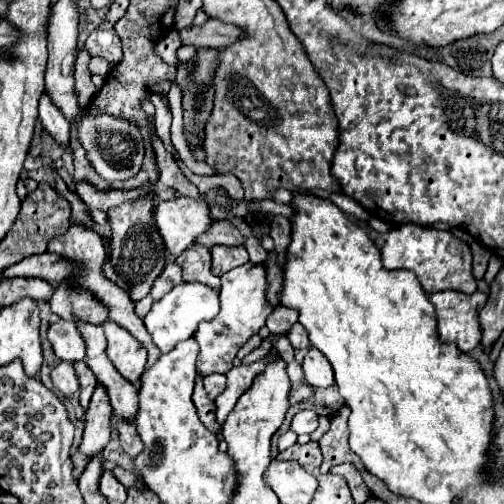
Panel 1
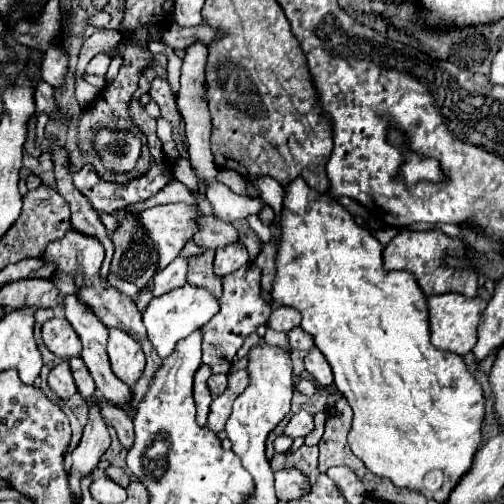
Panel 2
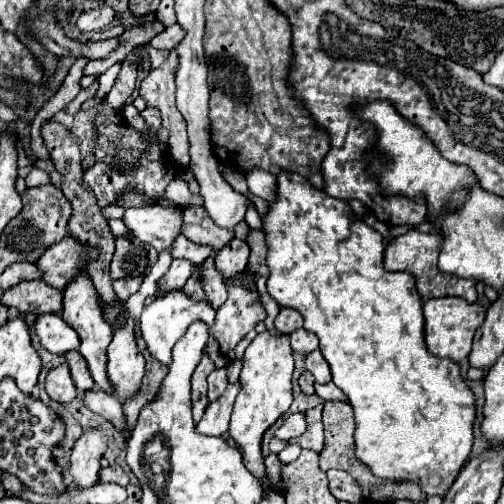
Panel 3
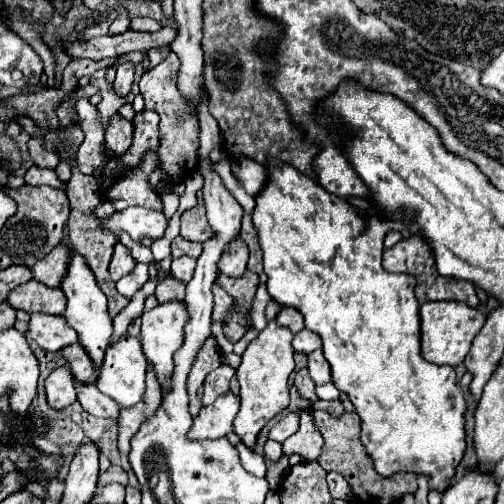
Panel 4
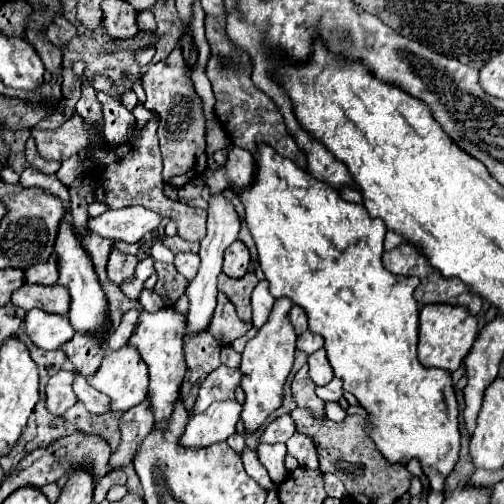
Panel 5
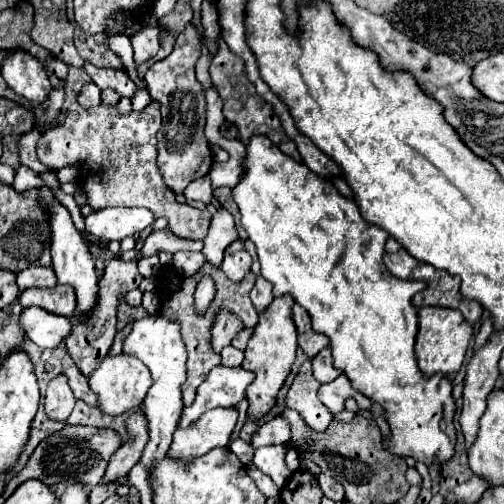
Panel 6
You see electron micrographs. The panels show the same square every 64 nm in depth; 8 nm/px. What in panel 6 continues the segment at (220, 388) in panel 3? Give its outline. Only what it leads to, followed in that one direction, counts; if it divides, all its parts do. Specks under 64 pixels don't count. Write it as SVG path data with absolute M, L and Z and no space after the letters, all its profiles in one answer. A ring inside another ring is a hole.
M220 364L220 366L212 368L212 372L206 376L206 380L198 386L194 404L190 408L182 410L178 426L188 428L210 408L236 406L244 398L244 390L252 380L254 380L254 374L240 366L226 368Z

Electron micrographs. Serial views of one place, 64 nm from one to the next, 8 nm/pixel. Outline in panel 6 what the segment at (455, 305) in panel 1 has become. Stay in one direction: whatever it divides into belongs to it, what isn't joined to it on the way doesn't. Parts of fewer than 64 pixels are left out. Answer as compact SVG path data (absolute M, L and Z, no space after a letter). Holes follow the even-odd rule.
M428 306L418 310L418 336L416 336L416 358L424 376L432 376L436 372L456 374L464 362L468 344L472 340L474 326L464 320L458 310Z

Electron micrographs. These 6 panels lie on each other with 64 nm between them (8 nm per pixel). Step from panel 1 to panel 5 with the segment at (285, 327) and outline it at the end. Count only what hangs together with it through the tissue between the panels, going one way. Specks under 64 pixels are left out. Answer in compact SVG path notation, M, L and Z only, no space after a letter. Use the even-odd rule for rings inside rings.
M292 306L290 312L288 312L288 320L290 324L294 326L294 332L296 334L302 334L304 330L308 330L308 322L306 322L306 314L300 306Z

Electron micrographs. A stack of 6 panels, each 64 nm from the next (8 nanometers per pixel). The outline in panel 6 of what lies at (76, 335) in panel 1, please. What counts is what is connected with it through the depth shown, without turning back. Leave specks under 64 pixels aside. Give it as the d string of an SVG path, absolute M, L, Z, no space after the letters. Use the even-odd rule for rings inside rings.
M26 308L20 316L26 336L40 348L56 348L70 334L72 322L66 316L44 312L42 308Z

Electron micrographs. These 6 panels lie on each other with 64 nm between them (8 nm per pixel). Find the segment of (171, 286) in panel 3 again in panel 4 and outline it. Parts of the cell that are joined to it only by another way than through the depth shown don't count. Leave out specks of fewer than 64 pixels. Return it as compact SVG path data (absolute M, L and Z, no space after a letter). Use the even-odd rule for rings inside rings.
M190 256L174 258L174 260L172 260L170 274L172 274L172 276L178 280L178 282L188 282L188 280L192 278L194 266L196 266L196 260L194 260L194 258L190 258Z

